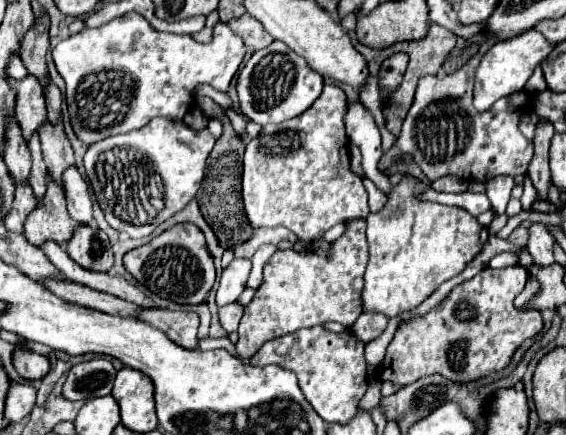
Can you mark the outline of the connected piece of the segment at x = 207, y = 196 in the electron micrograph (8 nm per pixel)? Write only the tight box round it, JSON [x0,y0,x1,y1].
[195,96,253,248]

